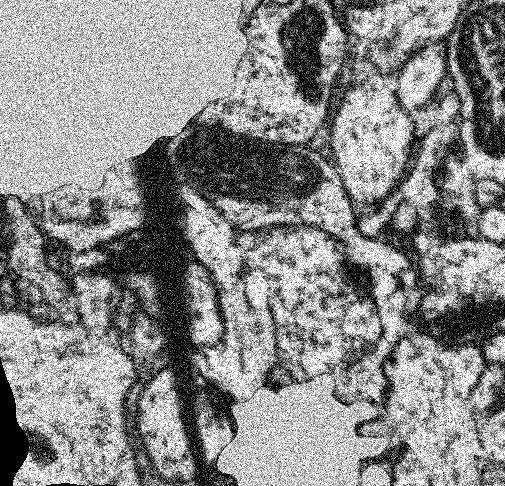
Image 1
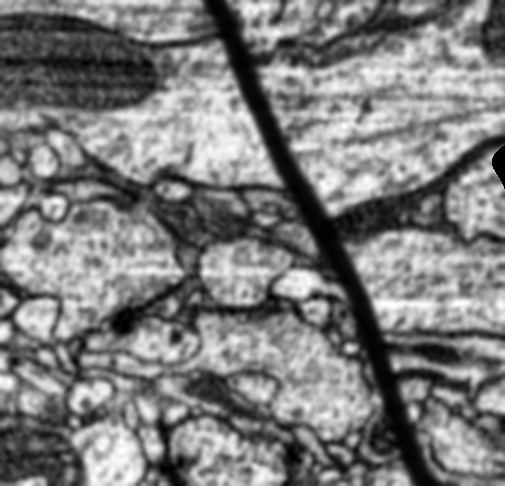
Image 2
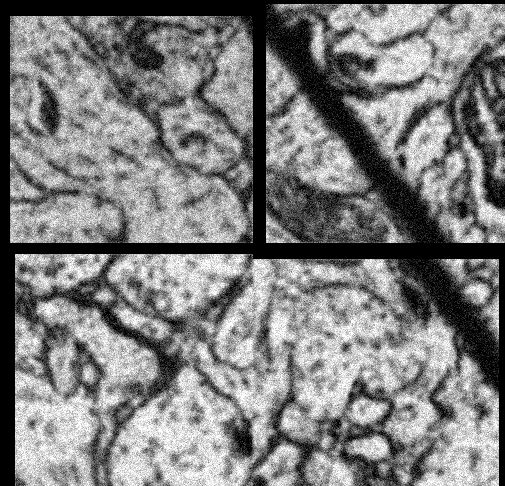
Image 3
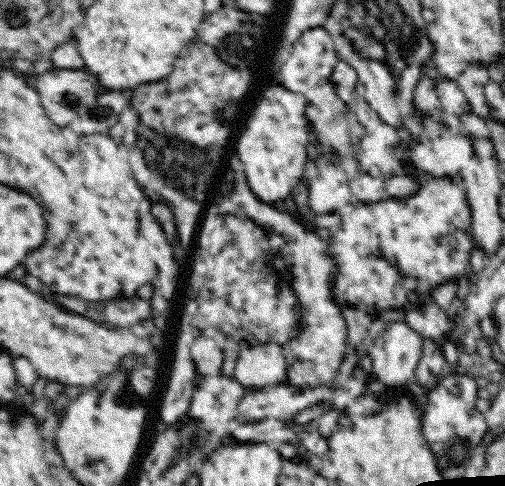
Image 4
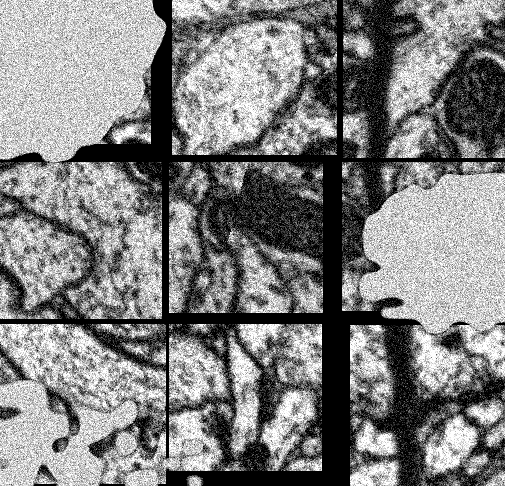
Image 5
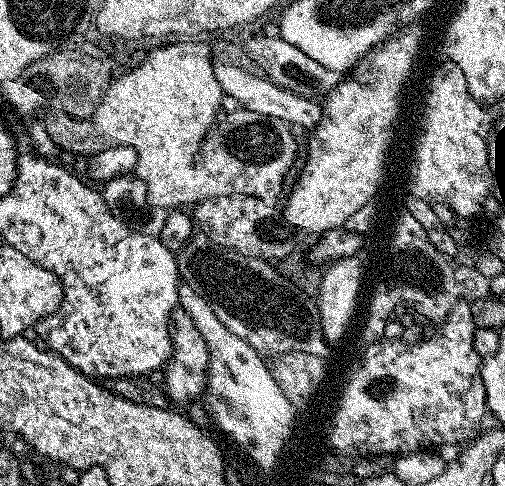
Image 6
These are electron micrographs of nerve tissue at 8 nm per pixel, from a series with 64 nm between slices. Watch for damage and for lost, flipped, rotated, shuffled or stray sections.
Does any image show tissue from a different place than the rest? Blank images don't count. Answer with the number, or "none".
2

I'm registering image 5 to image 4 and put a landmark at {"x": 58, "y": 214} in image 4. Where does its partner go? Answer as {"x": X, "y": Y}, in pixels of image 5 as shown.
{"x": 105, "y": 251}

